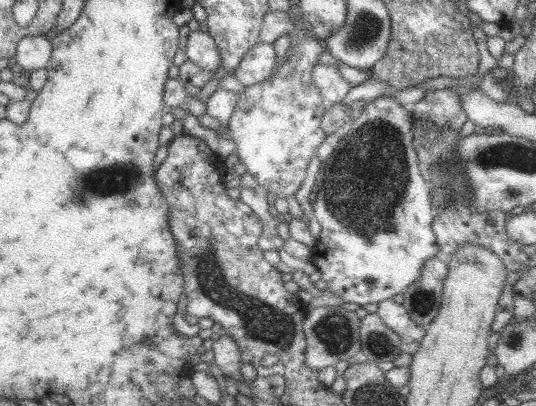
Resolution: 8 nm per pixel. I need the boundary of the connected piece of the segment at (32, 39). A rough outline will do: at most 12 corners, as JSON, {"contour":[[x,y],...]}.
{"contour":[[45,35],[18,41],[16,64],[25,73],[46,68],[52,43]]}

